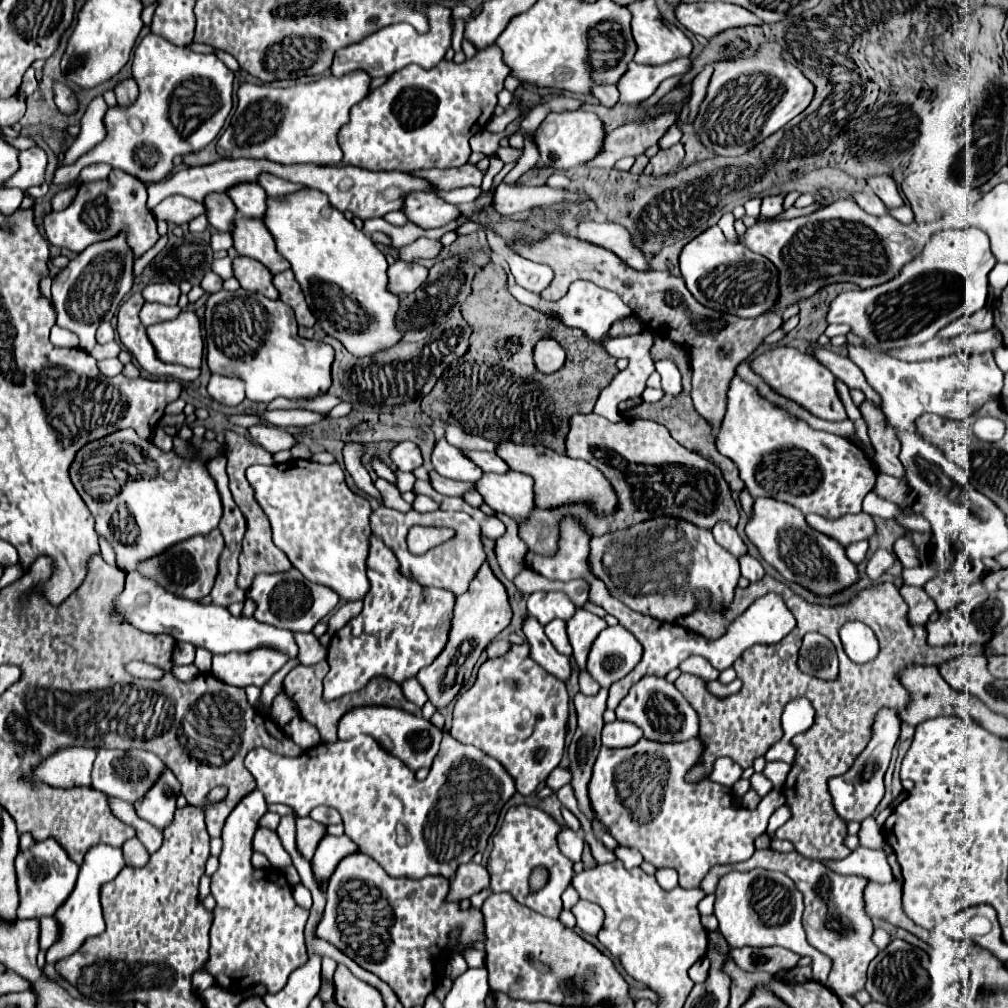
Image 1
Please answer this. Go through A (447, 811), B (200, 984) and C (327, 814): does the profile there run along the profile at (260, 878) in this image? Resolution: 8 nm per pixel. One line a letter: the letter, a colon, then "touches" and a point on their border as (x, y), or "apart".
A: touches (262, 794)
B: touches (210, 974)
C: apart

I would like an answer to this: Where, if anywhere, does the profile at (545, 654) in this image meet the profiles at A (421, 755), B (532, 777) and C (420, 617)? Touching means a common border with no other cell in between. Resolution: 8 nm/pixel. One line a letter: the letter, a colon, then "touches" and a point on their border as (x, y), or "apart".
A: apart
B: touches (540, 664)
C: apart

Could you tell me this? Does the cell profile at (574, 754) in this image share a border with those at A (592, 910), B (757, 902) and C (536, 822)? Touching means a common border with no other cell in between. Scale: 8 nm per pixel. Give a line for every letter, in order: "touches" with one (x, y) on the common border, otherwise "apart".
A: apart
B: apart
C: apart

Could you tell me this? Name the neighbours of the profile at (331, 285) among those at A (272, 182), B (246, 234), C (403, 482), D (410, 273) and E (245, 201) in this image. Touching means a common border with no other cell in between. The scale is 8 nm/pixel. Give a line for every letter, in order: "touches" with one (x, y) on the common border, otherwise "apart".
A: touches (287, 194)
B: touches (275, 244)
C: apart
D: touches (388, 283)
E: touches (267, 209)

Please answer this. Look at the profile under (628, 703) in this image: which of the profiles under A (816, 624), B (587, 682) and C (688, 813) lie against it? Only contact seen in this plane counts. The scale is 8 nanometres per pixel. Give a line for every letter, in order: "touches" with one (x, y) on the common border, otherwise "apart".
A: touches (690, 704)
B: apart
C: touches (668, 742)

